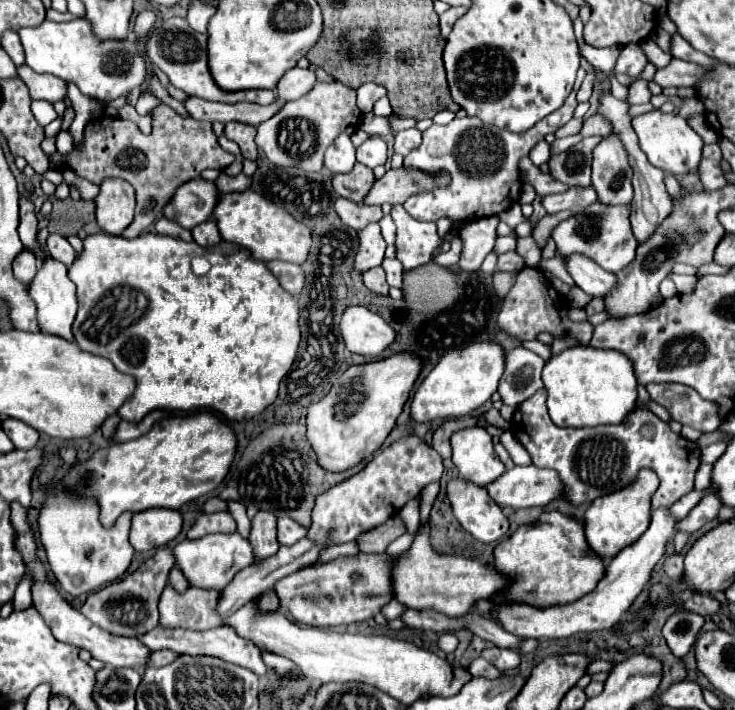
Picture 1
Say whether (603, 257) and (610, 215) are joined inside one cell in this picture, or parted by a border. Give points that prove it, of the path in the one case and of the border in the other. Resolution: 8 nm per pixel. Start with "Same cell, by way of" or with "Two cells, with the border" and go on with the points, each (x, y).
Same cell, by way of (613, 238)

